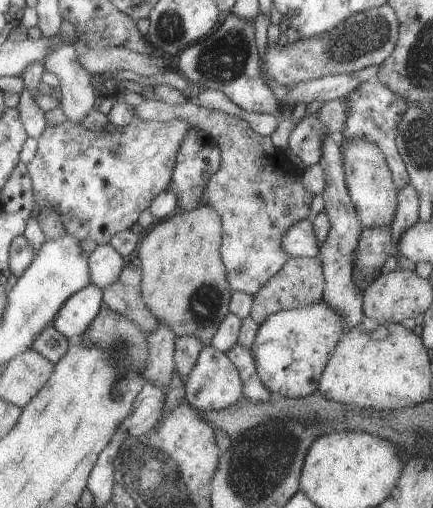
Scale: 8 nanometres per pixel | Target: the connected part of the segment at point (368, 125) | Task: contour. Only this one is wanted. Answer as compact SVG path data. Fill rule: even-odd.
M378 79L374 82L363 81L358 86L357 91L353 91L346 98L350 99L350 102L348 117L342 132L342 144L355 137L361 137L375 143L385 157L396 189L403 188L404 185L409 183L409 177L404 162L397 152L394 139L397 132L397 123L400 121L400 115L405 110L407 101L384 87Z

